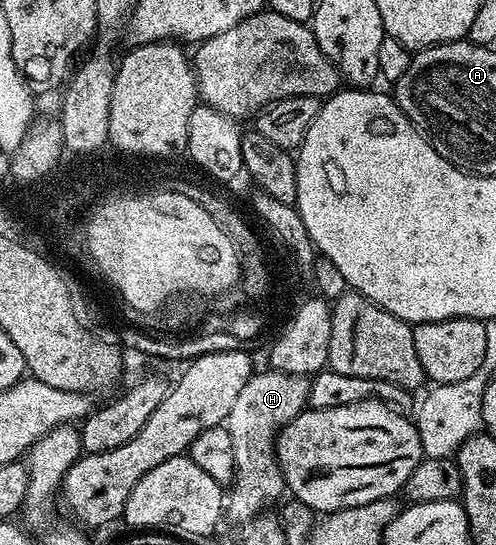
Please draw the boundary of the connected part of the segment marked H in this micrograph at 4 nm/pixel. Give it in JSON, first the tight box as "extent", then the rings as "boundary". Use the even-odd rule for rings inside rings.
{"extent":[223,369,310,525],"boundary":[[[266,369],[252,374],[239,391],[223,426],[229,433],[233,450],[234,475],[227,489],[225,513],[228,520],[243,525],[260,514],[273,499],[284,492],[283,474],[276,460],[275,441],[283,425],[302,412],[308,404],[310,378]]]}

